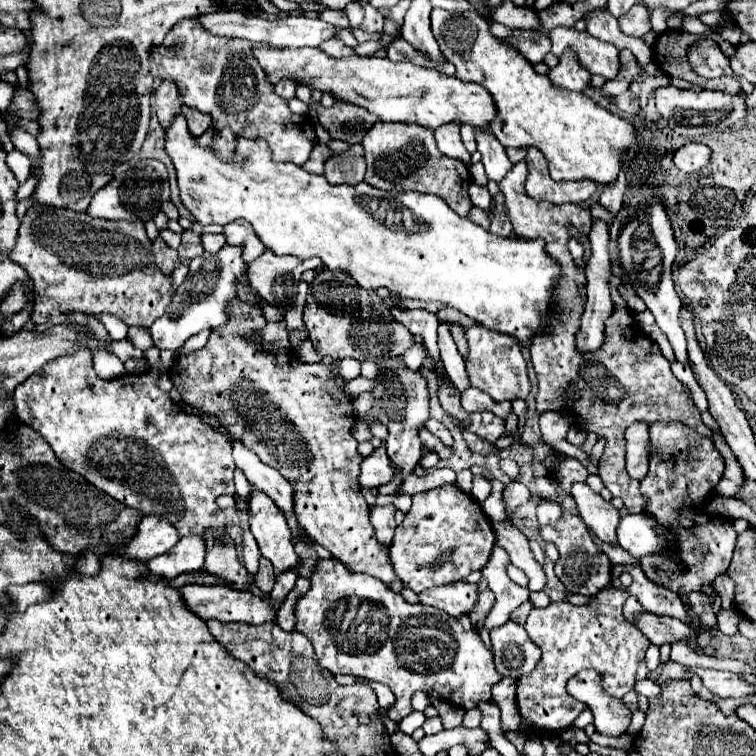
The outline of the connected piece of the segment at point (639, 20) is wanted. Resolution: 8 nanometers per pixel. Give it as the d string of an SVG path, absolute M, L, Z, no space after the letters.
M633 5L633 9L629 13L625 13L623 17L619 17L619 27L625 35L631 37L641 37L645 33L651 31L649 25L649 9L645 5Z

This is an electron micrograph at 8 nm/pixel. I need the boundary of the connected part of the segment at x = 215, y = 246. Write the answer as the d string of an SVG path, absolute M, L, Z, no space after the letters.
M223 233L220 234L207 234L201 235L201 243L205 251L210 253L216 253L225 245L225 236Z

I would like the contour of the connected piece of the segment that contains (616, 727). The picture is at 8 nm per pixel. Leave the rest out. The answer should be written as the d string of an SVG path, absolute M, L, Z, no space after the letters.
M579 671L575 677L569 679L567 691L571 697L583 701L593 711L597 733L607 737L623 737L627 733L631 711L623 705L621 699L615 699L601 689L597 671Z

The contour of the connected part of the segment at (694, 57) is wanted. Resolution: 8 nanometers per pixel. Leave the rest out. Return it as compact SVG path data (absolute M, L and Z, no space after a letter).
M699 39L687 49L691 67L701 77L718 78L724 75L733 76L729 58L725 57L719 45L713 39Z

